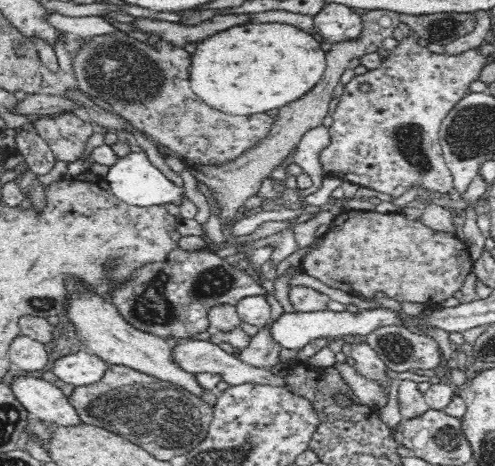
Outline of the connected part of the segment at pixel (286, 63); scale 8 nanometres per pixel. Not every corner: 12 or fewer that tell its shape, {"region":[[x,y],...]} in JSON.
{"region":[[290,24],[198,44],[190,88],[231,115],[282,108],[326,52]]}

